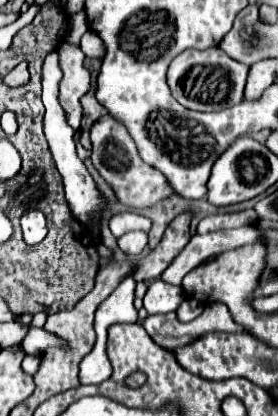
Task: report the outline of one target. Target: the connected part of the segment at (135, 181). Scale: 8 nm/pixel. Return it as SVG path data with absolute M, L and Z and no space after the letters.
M103 116L101 120L97 120L93 124L91 144L93 144L93 154L91 154L93 166L105 178L105 182L113 188L117 200L123 206L149 208L149 206L173 196L175 190L171 188L169 180L157 168L151 168L149 164L145 164L141 160L129 132L125 132L125 128L121 128L121 124L117 124L111 116Z

